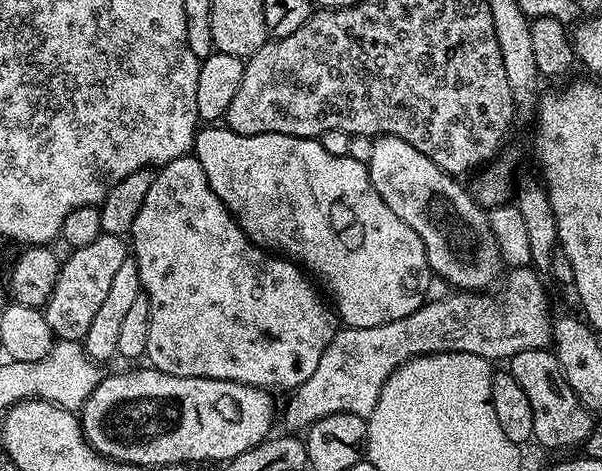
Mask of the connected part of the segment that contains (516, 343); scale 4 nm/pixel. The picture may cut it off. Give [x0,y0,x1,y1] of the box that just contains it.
[282,267,554,435]

